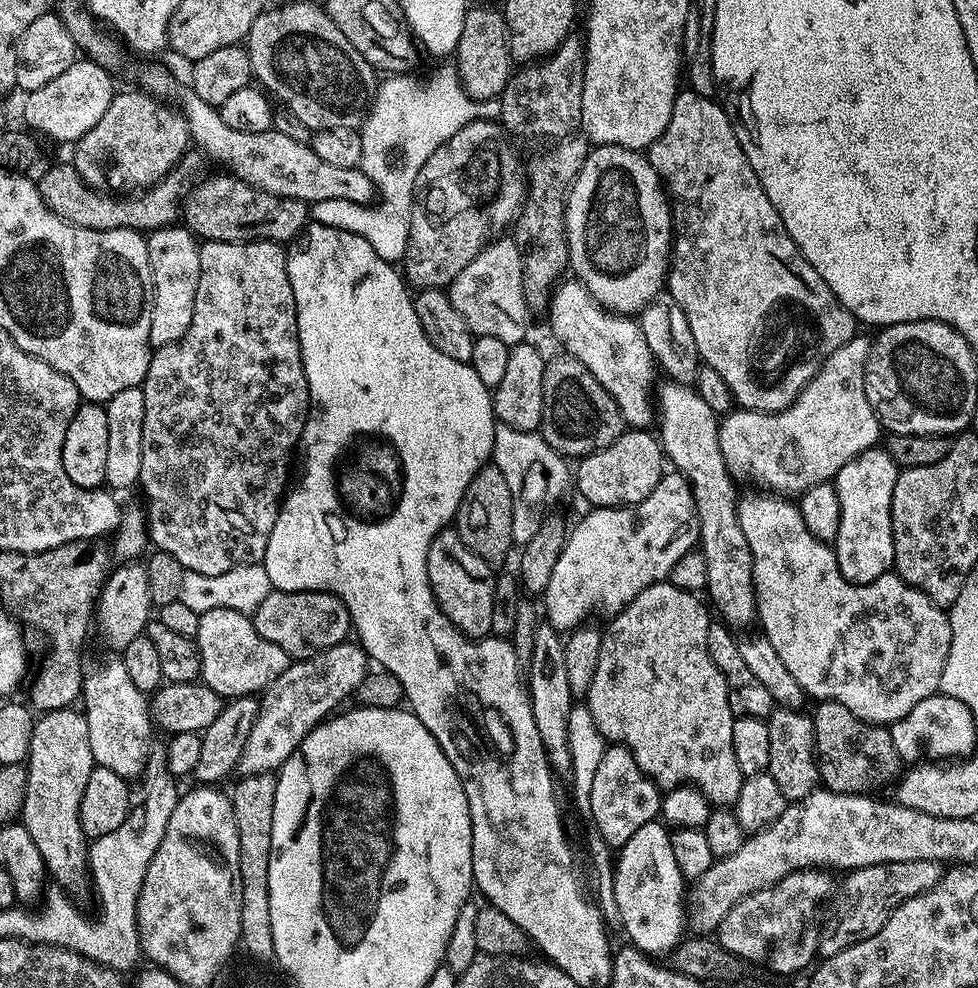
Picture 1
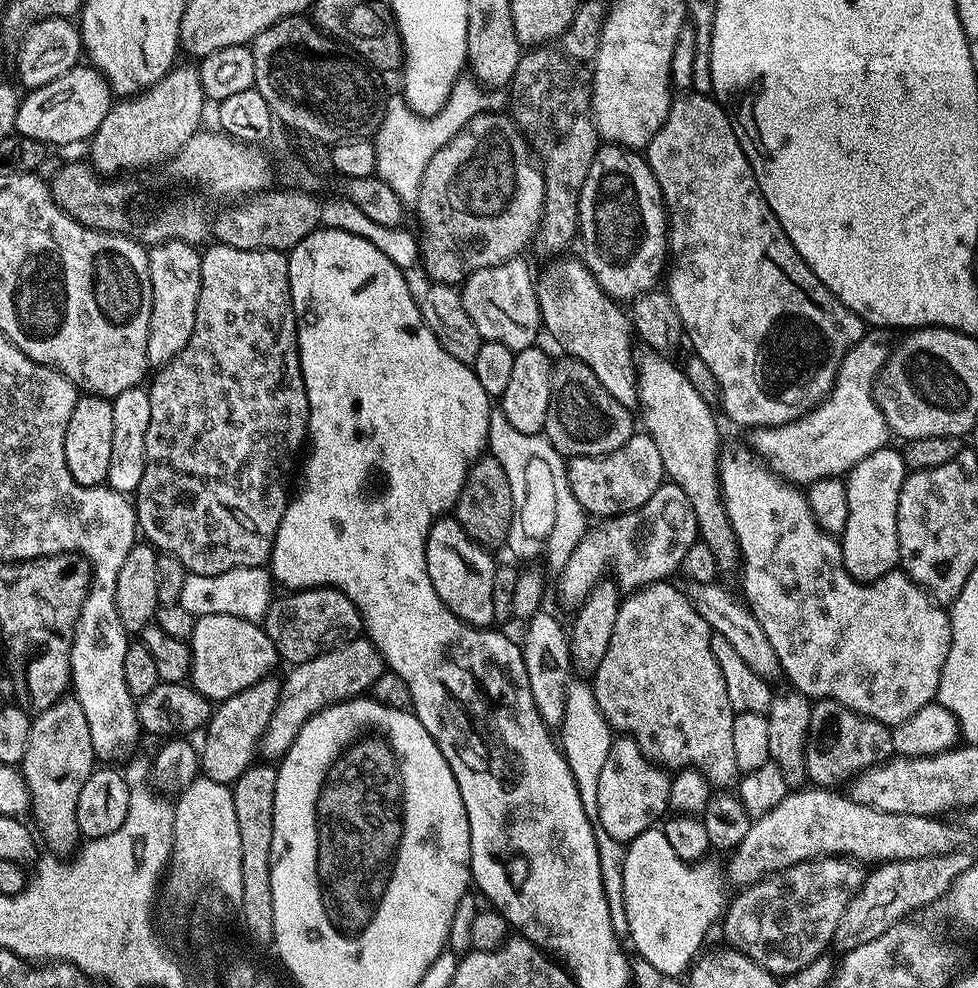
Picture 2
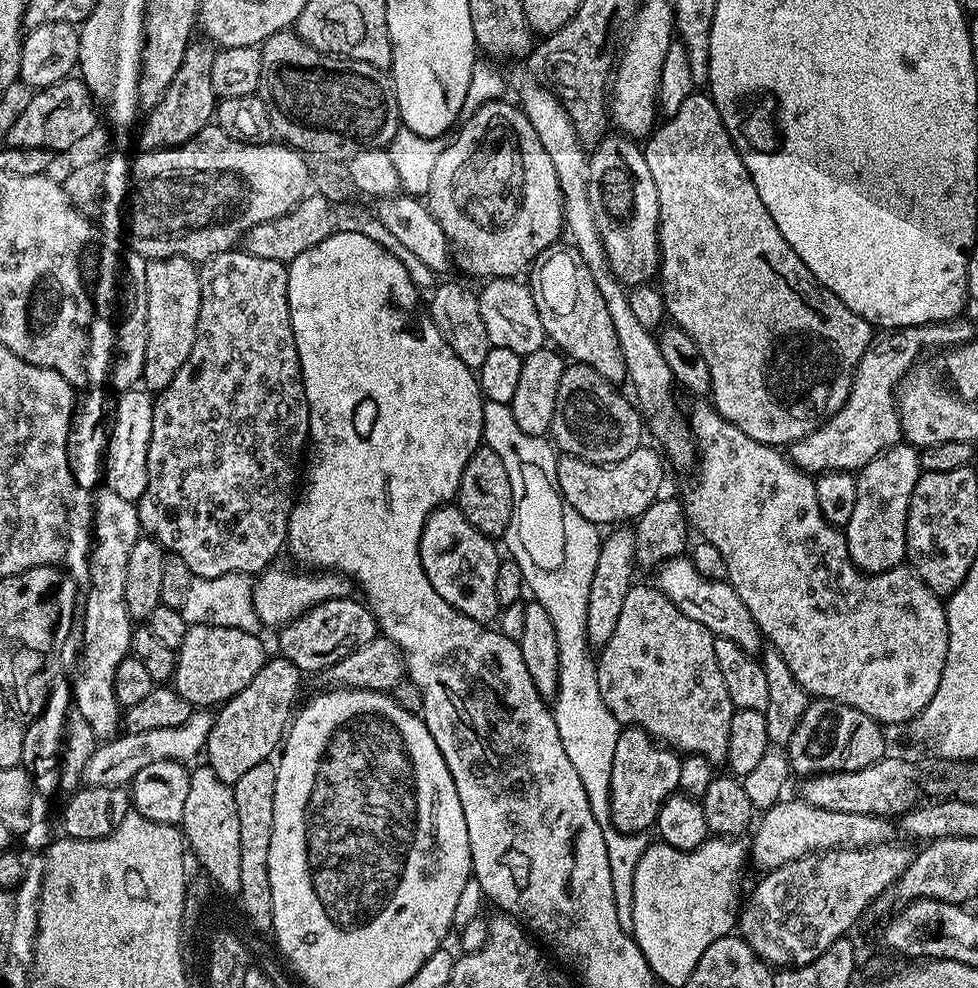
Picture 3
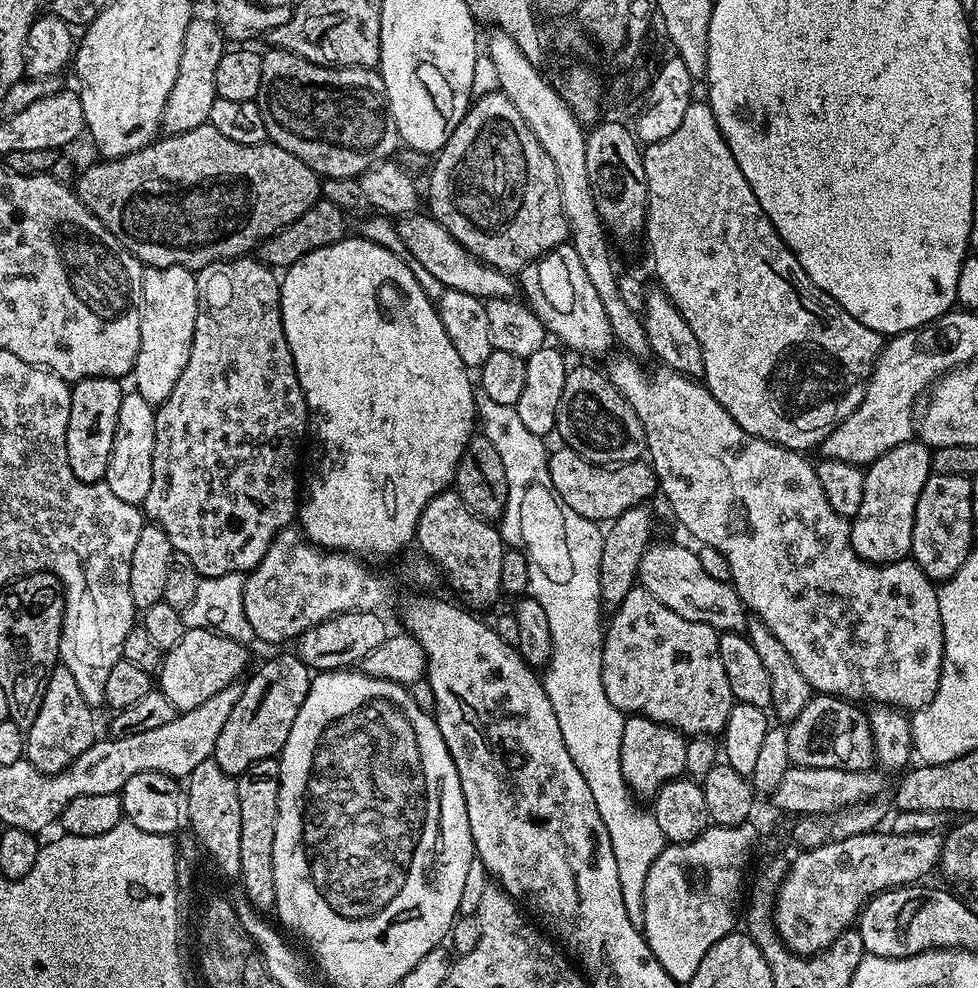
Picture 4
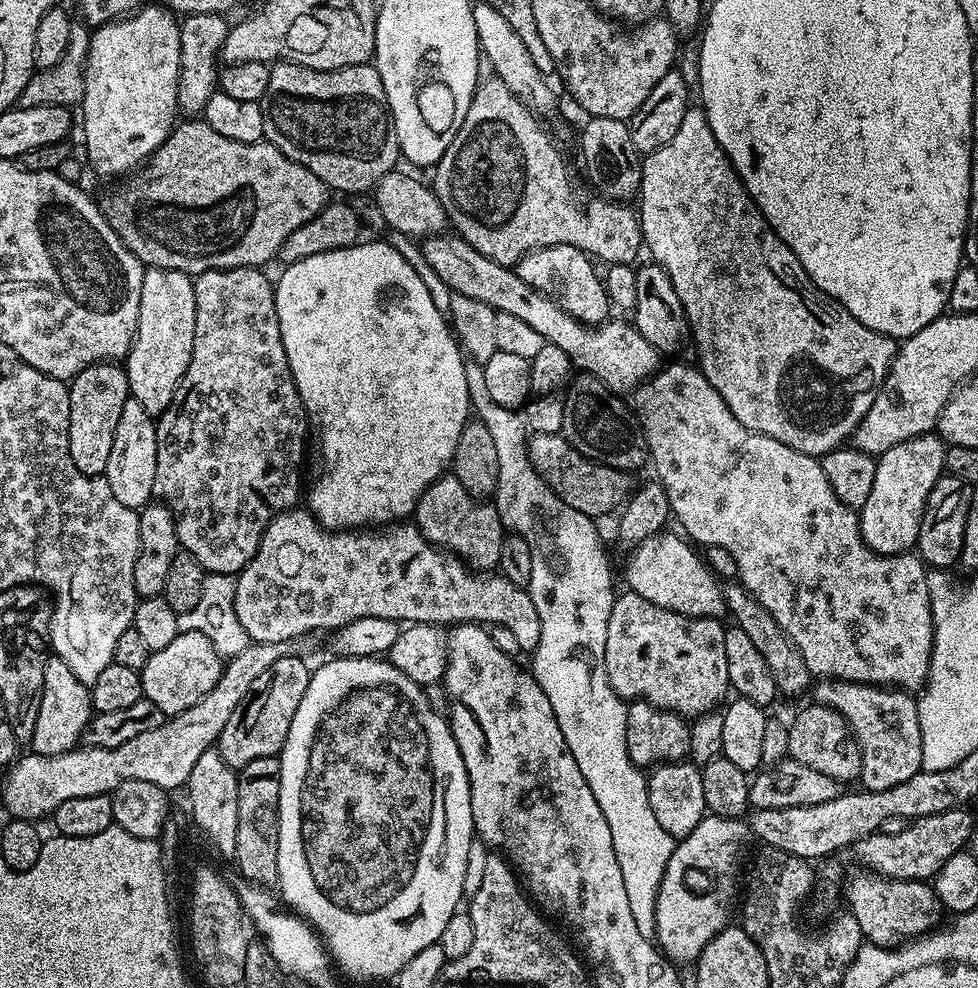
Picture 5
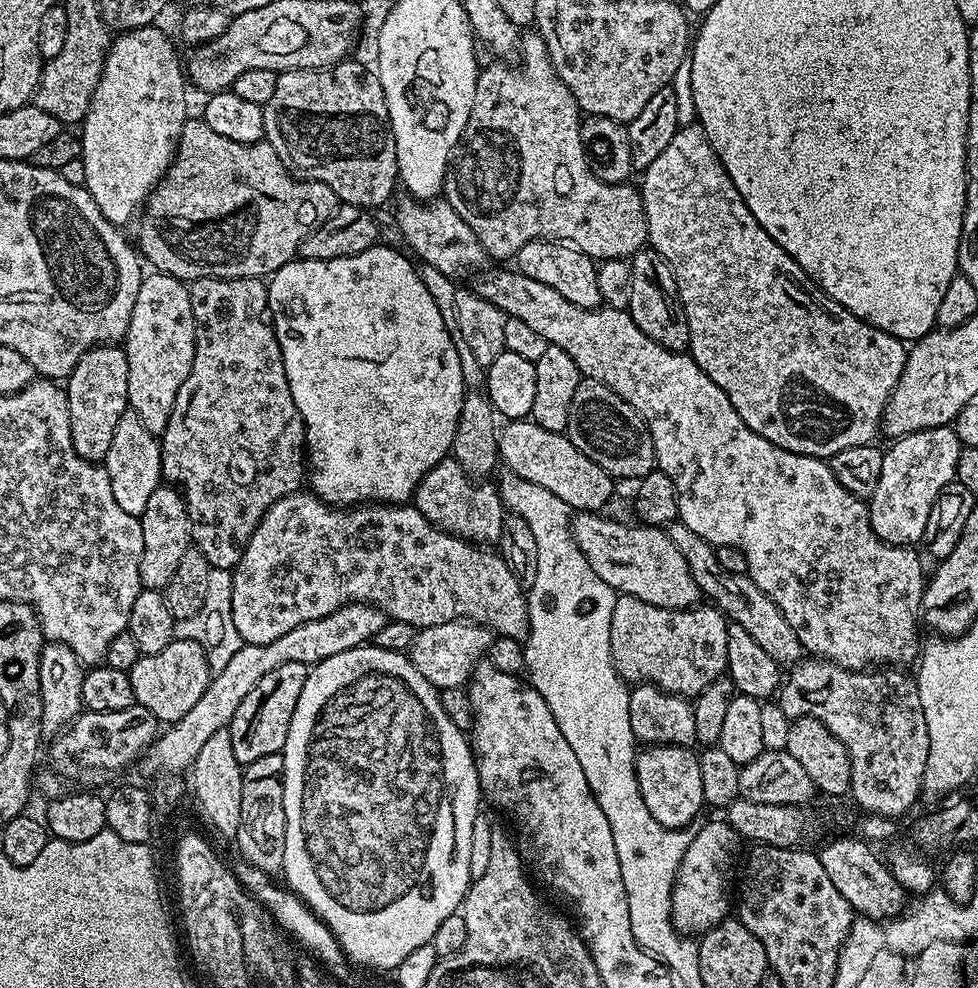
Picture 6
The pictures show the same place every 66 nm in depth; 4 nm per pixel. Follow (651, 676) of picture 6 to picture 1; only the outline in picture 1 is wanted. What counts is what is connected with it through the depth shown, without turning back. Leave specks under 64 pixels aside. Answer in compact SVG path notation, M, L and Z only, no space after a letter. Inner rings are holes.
M661 582L651 584L649 588L644 588L642 594L635 596L626 607L619 609L616 616L603 631L603 640L601 642L601 653L598 657L598 666L594 672L593 681L590 682L589 690L586 695L586 707L590 710L596 725L598 726L605 741L612 744L623 744L624 747L634 754L638 766L642 769L655 783L664 790L676 788L679 784L692 783L702 790L702 794L713 805L732 806L735 805L738 794L744 785L744 775L742 770L738 770L738 761L734 759L734 717L730 710L730 694L728 693L728 683L714 666L710 658L710 650L706 646L706 634L710 617L704 609L704 604L700 601L701 597L695 592L687 592L670 582Z

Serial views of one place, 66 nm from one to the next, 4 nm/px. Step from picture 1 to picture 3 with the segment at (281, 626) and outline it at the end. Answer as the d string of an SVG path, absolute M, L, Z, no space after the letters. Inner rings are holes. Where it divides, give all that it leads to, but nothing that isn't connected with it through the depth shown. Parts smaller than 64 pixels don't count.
M343 596L307 608L302 615L279 629L279 655L294 662L294 666L299 668L301 673L320 674L332 664L346 658L354 649L373 640L378 635L376 616L368 609L367 603L357 600Z

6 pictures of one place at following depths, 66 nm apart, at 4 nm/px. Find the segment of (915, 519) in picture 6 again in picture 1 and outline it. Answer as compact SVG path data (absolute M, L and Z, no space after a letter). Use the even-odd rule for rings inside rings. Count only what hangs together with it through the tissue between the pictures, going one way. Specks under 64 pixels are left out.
M883 447L867 448L834 477L836 493L842 506L838 534L834 541L840 572L851 584L869 584L894 568L892 537L892 499L901 469Z

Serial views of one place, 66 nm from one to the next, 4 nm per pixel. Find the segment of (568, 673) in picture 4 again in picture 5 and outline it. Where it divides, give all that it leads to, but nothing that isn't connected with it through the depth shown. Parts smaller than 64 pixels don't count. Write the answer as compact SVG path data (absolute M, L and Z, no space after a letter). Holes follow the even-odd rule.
M465 359L464 369L466 370L468 403L471 411L474 413L475 419L481 420L486 426L486 430L490 430L490 434L494 437L494 446L498 449L498 486L494 493L496 512L500 516L500 521L504 524L505 529L511 530L517 536L524 536L526 538L526 542L530 546L532 557L534 558L534 566L530 569L530 582L527 589L530 598L534 602L534 607L538 610L538 618L542 622L542 634L538 638L538 646L530 654L530 660L532 660L530 671L534 679L538 682L538 686L542 686L546 698L550 698L550 706L554 706L554 718L558 718L558 726L562 729L562 738L566 738L566 746L570 750L570 754L574 754L574 762L578 762L578 770L582 770L582 778L586 778L586 786L590 786L590 794L594 794L594 802L598 802L598 806L602 810L602 815L606 818L606 826L610 826L610 834L614 842L614 854L618 858L618 866L622 870L622 882L626 885L626 898L630 902L630 914L634 914L634 922L639 930L636 936L638 937L638 942L647 945L651 942L649 937L656 930L654 914L656 913L658 886L662 882L662 874L664 873L666 862L670 862L670 854L674 854L678 840L677 837L666 834L666 830L662 830L662 826L658 826L658 818L654 818L654 810L650 810L650 806L648 805L648 782L645 773L632 763L630 754L626 750L628 704L621 700L620 695L614 691L606 678L606 670L604 669L606 626L610 622L610 610L612 609L614 599L614 591L612 592L612 568L608 565L608 558L600 546L600 536L596 533L595 526L592 525L595 524L593 517L582 514L570 506L566 506L566 502L562 502L562 498L554 496L548 488L548 483L539 476L534 470L532 463L528 461L528 445L526 443L526 435L524 436L524 432L526 433L526 421L523 415L515 408L498 406L498 402L494 402L494 398L490 398L490 393L486 391L486 374L484 373L483 364L479 364L476 360Z

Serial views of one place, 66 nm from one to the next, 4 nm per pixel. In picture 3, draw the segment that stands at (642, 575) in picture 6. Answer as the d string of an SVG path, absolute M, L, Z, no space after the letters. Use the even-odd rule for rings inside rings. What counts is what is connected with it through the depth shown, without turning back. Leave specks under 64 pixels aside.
M686 556L672 557L664 561L659 565L656 574L658 574L657 587L666 593L688 618L702 623L716 637L730 638L747 653L757 655L763 649L764 639L760 628L732 584L723 580L703 578L691 559Z

